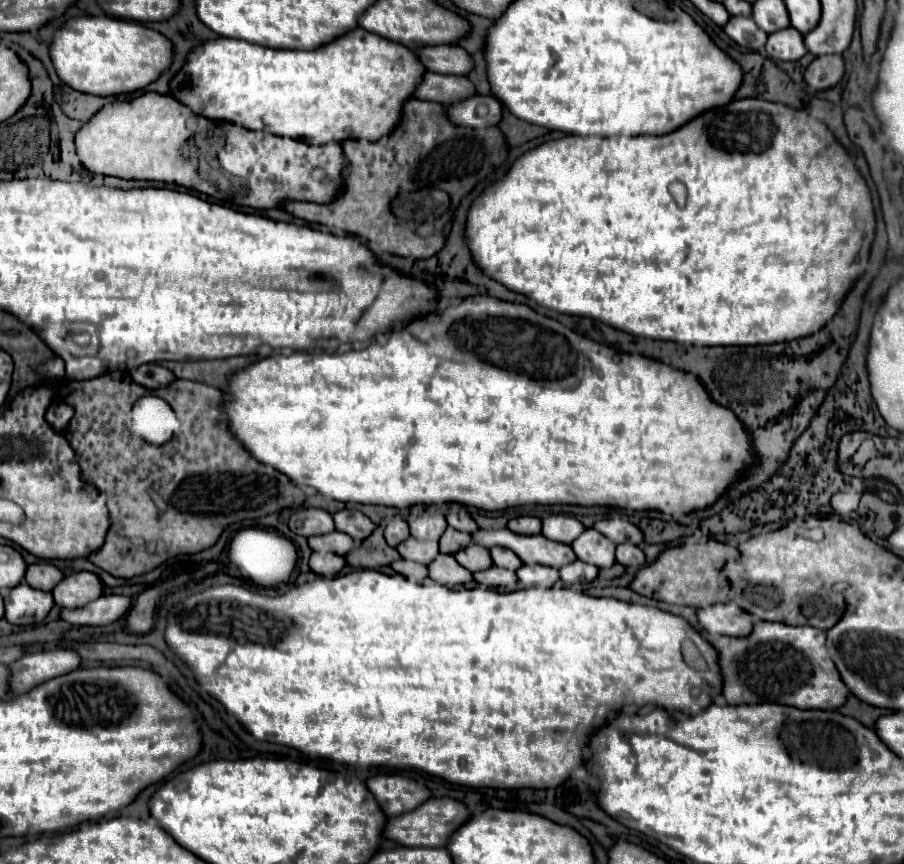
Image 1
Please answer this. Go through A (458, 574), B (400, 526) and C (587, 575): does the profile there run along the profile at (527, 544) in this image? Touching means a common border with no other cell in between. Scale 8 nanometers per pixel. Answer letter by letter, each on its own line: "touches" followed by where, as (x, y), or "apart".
A: apart
B: apart
C: touches (567, 563)

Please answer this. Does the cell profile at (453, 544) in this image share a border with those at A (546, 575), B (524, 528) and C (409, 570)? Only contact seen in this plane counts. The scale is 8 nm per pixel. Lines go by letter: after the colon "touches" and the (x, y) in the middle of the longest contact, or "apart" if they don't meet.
A: apart
B: apart
C: apart

